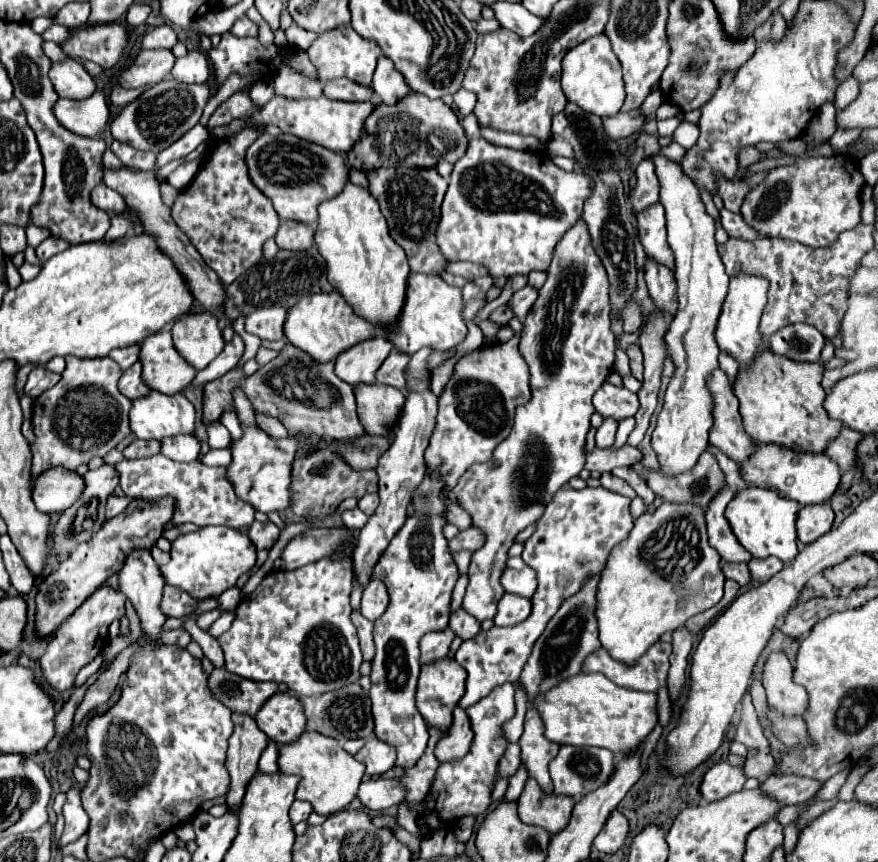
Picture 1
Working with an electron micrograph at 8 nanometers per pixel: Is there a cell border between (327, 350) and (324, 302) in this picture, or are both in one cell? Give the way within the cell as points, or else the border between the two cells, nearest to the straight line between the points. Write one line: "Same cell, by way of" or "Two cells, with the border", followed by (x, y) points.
Same cell, by way of (325, 351), (317, 315)

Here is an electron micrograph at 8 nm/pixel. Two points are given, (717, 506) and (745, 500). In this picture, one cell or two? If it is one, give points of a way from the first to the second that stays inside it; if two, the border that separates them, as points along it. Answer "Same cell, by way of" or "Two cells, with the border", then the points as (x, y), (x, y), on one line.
Two cells, with the border (737, 493), (732, 502), (727, 506), (725, 516), (740, 545), (746, 551), (749, 551), (753, 558)

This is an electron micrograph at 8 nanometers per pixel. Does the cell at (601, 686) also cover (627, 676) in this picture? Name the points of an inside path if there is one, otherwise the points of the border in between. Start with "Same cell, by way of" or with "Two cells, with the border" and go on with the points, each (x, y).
Two cells, with the border (581, 672), (587, 674), (603, 673), (610, 681), (613, 681), (620, 687), (657, 692)

